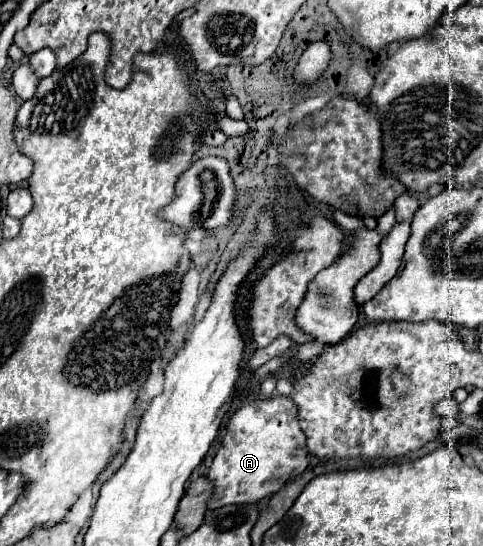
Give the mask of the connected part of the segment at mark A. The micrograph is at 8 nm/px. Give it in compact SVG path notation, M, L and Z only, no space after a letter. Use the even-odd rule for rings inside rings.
M288 398L246 402L230 416L222 446L208 470L206 478L214 482L214 494L208 500L208 508L216 510L228 504L256 504L262 498L274 496L290 478L302 474L306 466L306 434L298 426L296 406Z

